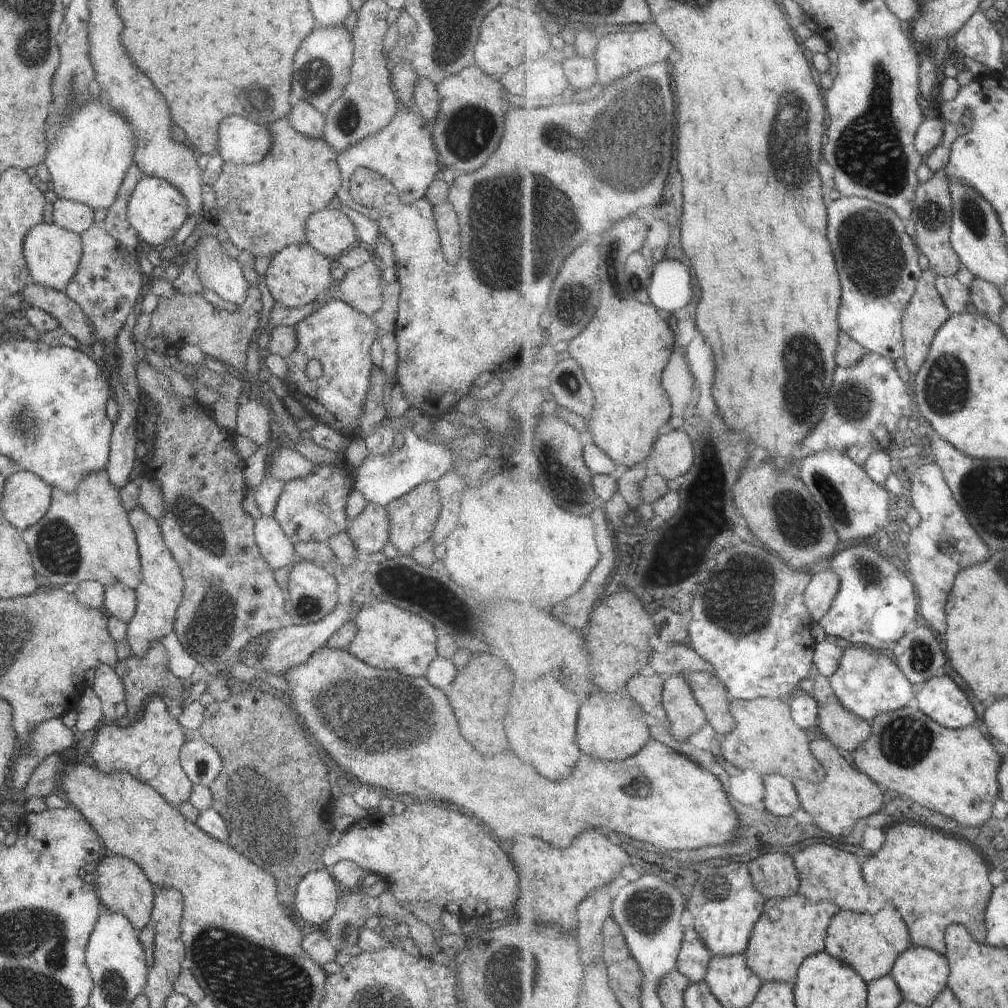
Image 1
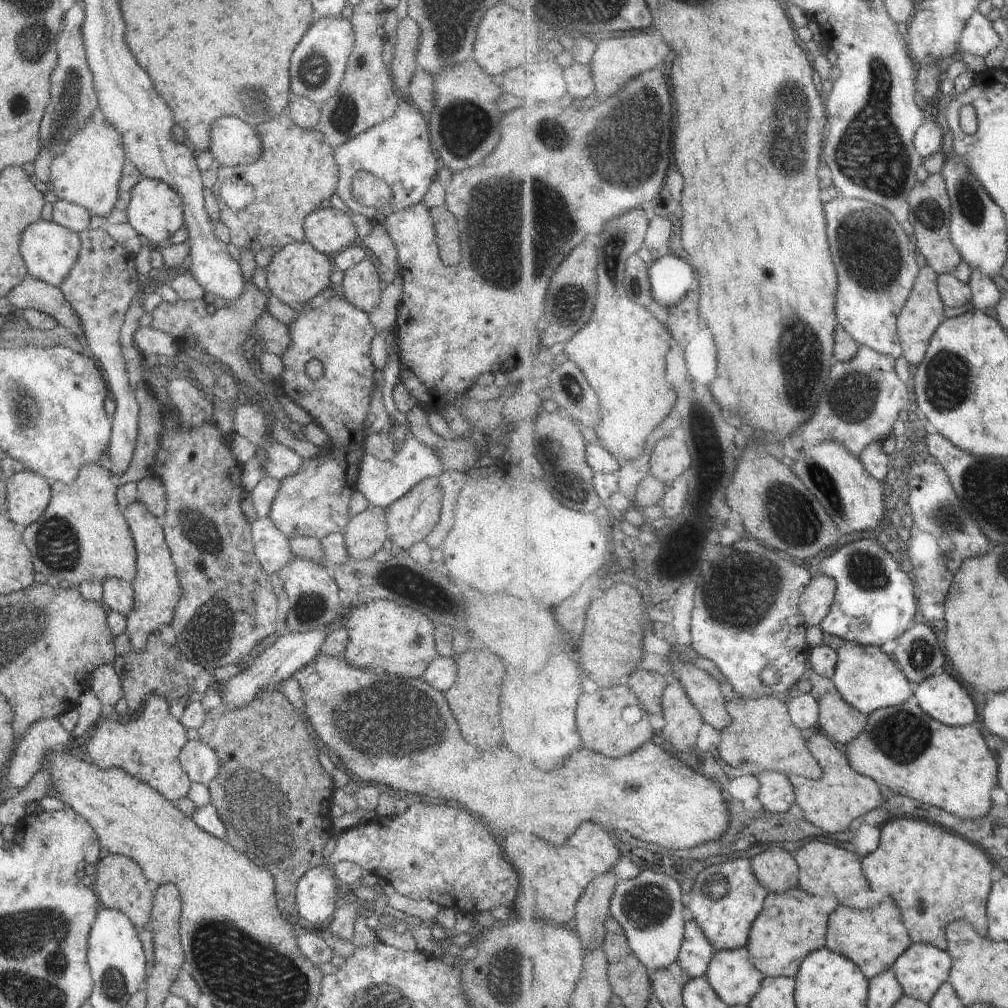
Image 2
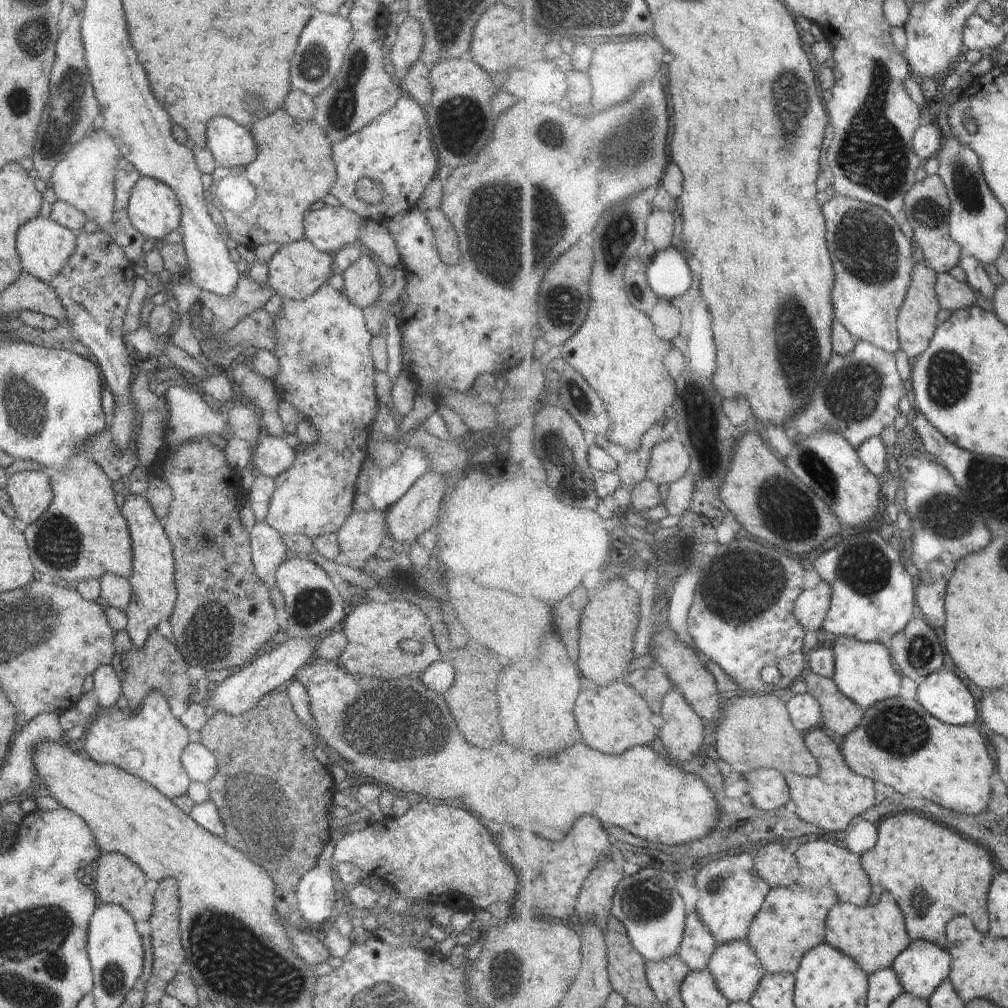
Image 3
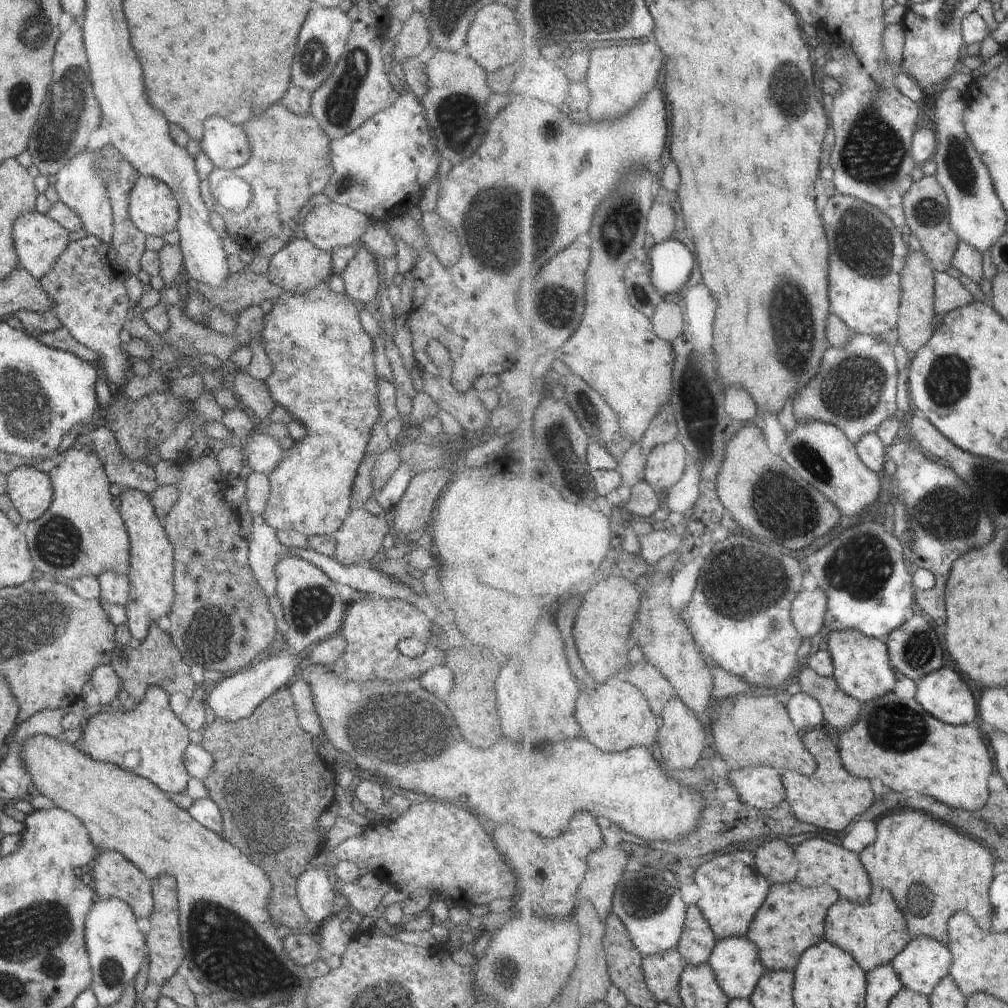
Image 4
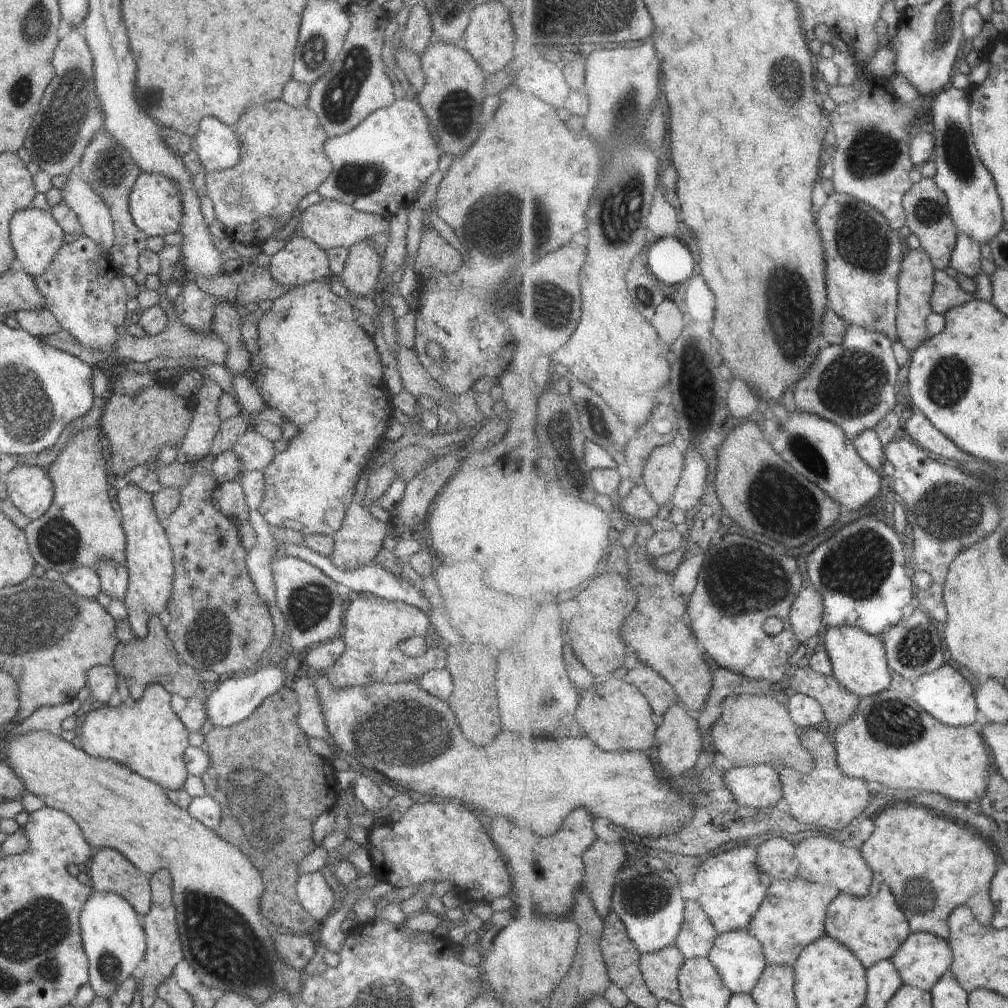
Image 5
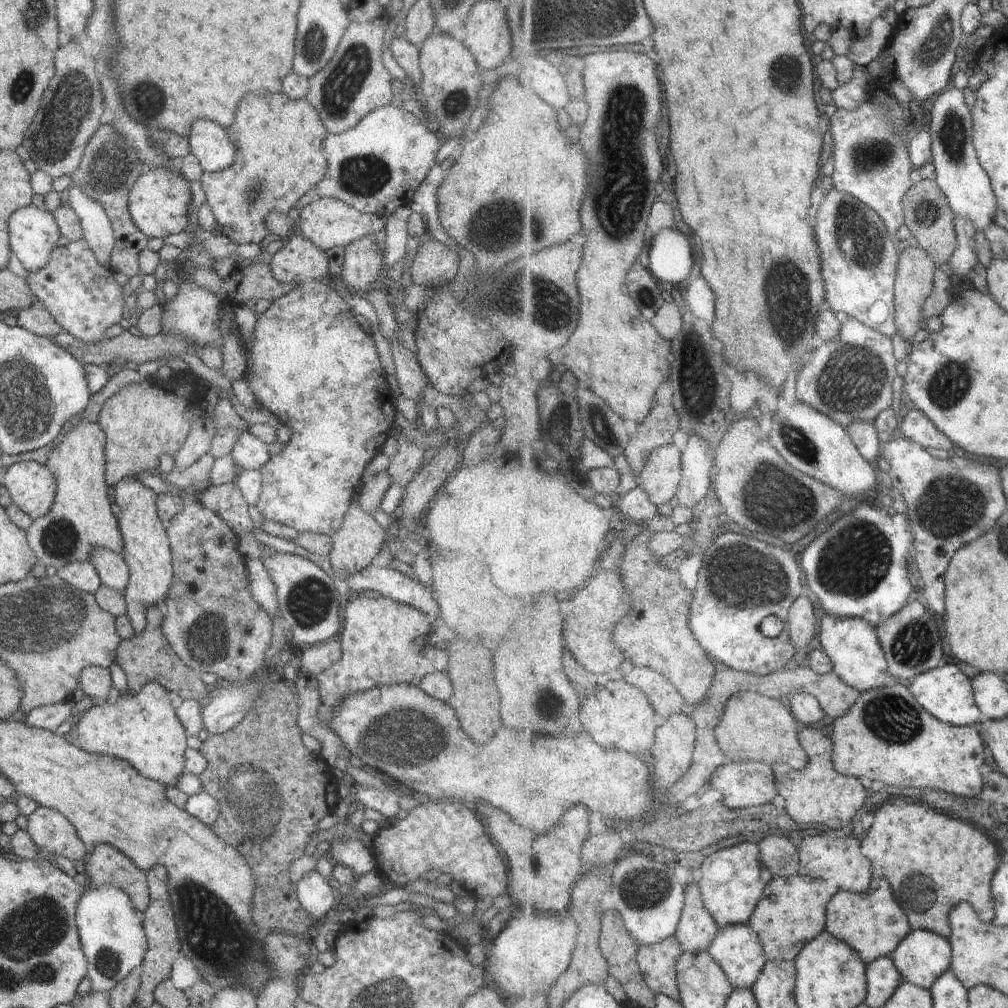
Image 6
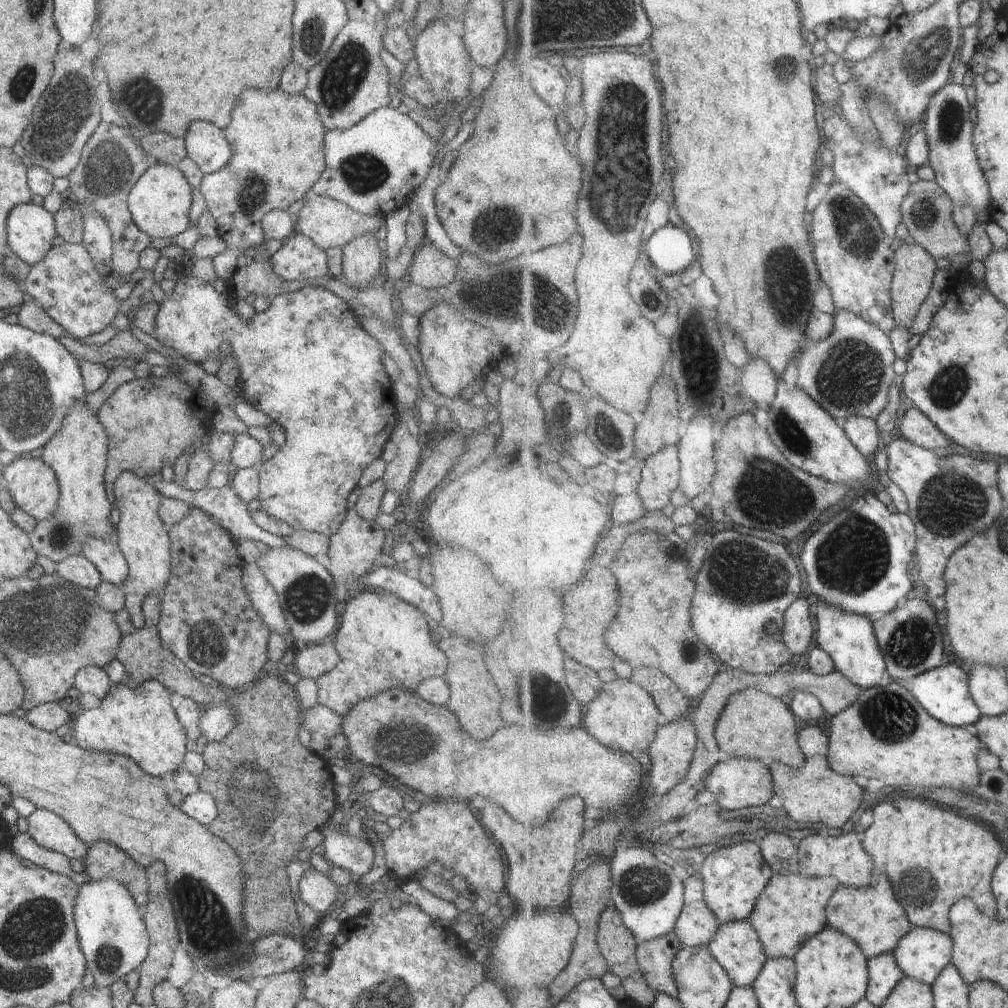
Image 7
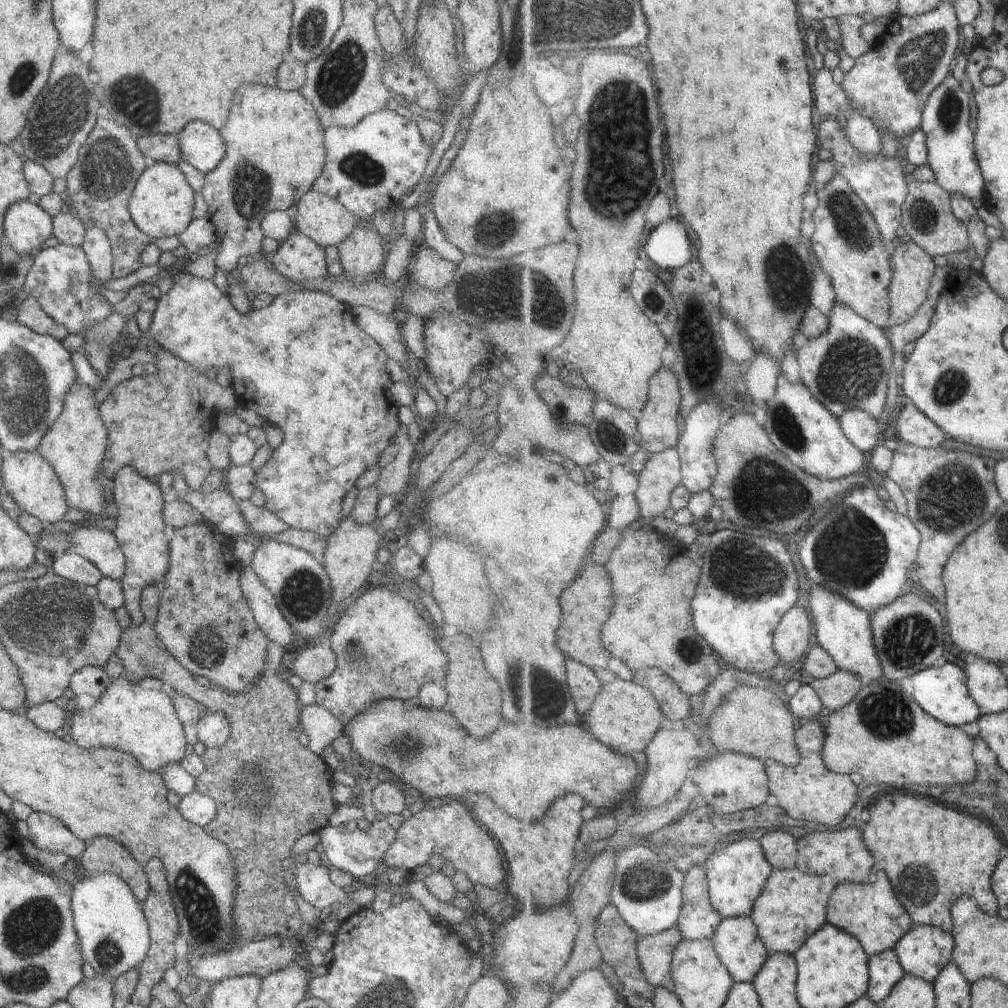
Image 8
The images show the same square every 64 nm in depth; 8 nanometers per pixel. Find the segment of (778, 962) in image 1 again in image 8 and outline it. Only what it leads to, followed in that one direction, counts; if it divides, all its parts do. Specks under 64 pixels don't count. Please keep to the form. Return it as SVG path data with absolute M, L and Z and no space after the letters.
M775 869L767 888L756 901L752 918L759 926L761 937L771 954L788 953L796 955L818 930L828 924L828 902L830 894L838 886L838 878L831 875L804 874L804 869Z

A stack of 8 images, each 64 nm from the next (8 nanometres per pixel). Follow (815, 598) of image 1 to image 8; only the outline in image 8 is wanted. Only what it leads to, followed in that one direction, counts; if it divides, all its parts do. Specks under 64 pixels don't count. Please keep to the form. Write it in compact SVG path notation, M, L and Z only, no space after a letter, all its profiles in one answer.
M795 606L776 632L776 650L779 650L783 663L797 665L798 660L804 658L816 643L815 637L808 611L802 606Z

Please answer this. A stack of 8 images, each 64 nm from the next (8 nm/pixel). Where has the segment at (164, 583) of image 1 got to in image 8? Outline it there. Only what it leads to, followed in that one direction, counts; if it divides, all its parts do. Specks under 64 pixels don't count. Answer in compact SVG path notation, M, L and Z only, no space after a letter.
M124 466L118 470L113 481L112 511L117 519L117 527L112 532L121 544L122 552L126 557L124 576L119 581L125 596L123 607L131 616L133 625L140 626L144 622L144 613L141 609L142 590L152 582L161 584L162 579L169 572L169 530L162 518L165 502L160 487L151 479L138 474L132 466Z

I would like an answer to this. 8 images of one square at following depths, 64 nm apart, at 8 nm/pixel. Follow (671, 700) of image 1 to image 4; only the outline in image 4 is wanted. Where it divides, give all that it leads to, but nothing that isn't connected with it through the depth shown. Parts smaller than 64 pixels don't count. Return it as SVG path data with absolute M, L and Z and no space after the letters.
M674 698L664 710L664 728L660 730L660 744L666 754L666 768L673 773L694 768L708 744L708 732L698 715L682 698Z

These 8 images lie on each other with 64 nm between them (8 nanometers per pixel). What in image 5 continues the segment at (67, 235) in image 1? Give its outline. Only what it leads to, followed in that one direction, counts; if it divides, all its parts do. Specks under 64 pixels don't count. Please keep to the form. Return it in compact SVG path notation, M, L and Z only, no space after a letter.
M34 206L15 212L9 222L9 231L16 258L21 262L23 271L31 277L44 274L54 260L54 254L69 240L48 210Z

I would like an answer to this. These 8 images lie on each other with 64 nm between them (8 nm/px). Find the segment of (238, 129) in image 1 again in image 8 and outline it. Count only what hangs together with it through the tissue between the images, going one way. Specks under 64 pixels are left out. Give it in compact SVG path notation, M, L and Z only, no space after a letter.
M190 122L177 134L180 142L180 158L206 174L224 160L226 146L220 132L204 122Z

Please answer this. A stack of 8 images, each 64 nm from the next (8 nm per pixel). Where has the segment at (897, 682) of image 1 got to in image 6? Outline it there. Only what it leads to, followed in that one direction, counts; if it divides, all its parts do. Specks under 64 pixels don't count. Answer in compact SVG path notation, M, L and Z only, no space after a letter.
M824 613L822 630L816 643L828 653L840 678L850 686L858 688L860 692L884 688L891 684L891 666L879 631L864 618L834 618L832 614Z

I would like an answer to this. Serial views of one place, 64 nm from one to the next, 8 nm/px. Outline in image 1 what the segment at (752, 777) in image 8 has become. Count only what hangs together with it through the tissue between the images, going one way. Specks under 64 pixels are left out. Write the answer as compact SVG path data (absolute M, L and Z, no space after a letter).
M776 774L766 776L766 784L768 784L766 804L776 816L794 816L802 808L794 780Z

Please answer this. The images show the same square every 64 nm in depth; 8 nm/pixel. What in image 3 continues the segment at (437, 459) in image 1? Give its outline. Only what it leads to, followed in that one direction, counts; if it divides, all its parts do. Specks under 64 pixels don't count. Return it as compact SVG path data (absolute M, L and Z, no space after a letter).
M414 448L396 455L394 463L383 469L366 456L363 468L368 471L368 491L365 495L374 508L384 512L400 500L416 480L434 471L430 469L428 458Z

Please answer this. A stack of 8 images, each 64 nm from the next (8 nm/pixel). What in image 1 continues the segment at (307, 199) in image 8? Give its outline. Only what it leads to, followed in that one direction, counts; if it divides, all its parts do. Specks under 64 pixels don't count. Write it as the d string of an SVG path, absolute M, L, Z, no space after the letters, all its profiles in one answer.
M340 210L313 213L306 222L307 244L333 262L358 243L356 228Z

